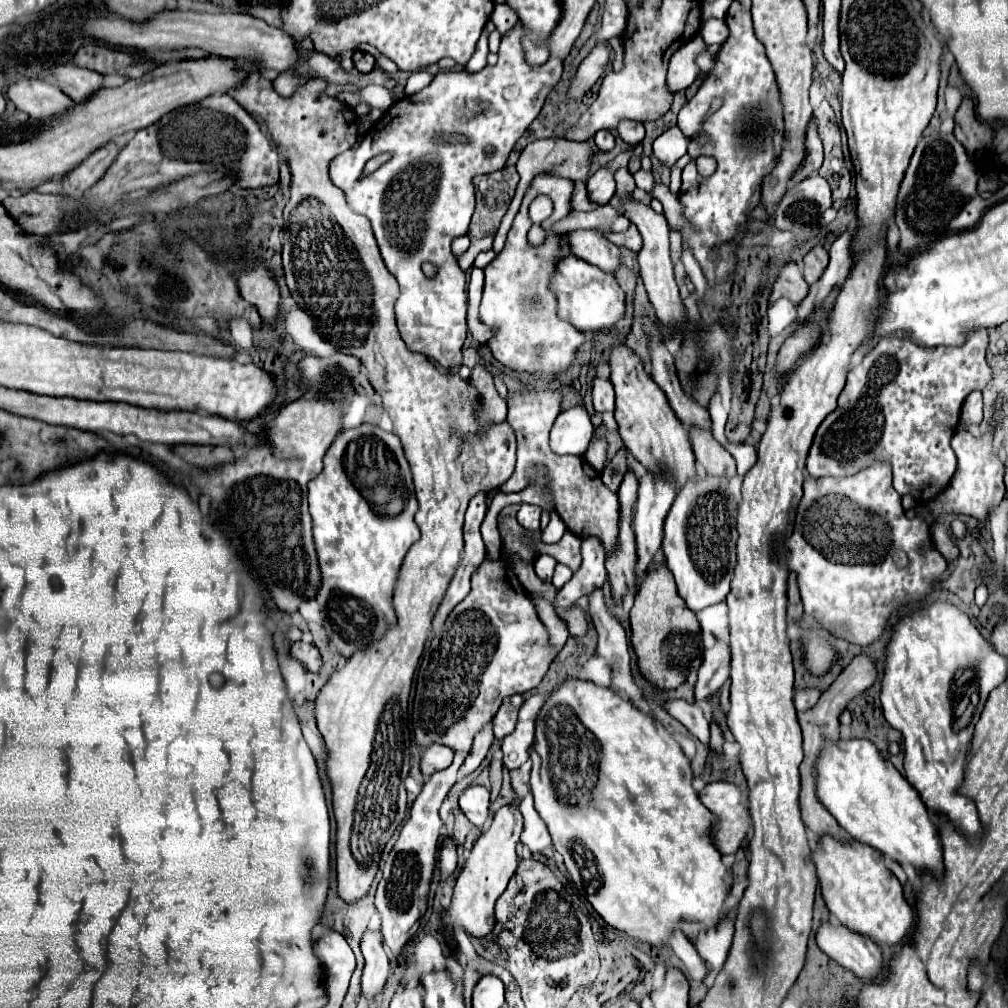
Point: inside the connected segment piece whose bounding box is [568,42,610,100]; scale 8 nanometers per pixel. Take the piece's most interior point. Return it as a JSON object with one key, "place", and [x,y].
{"place":[593,66]}

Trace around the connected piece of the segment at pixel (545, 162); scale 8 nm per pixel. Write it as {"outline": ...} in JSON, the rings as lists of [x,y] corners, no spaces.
{"outline":[[[546,138],[546,140],[536,140],[532,144],[528,144],[522,152],[520,152],[520,158],[518,158],[518,174],[520,174],[520,182],[518,182],[518,188],[516,188],[516,194],[512,198],[512,204],[508,208],[508,212],[504,214],[502,218],[502,224],[496,232],[496,238],[494,238],[494,250],[502,250],[504,248],[504,242],[506,242],[506,234],[512,226],[512,220],[520,208],[520,202],[524,198],[524,192],[526,188],[530,186],[532,178],[542,174],[542,172],[548,172],[548,174],[558,174],[562,178],[570,178],[570,180],[580,180],[580,182],[586,182],[588,180],[588,174],[590,174],[590,164],[592,164],[592,144],[590,142],[568,142],[564,138]]]}

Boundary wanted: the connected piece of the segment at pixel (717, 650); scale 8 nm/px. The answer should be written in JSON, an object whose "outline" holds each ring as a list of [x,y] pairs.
{"outline":[[[716,638],[712,648],[704,648],[702,666],[698,670],[698,682],[696,682],[696,700],[710,698],[726,682],[728,670],[730,670],[728,644]]]}

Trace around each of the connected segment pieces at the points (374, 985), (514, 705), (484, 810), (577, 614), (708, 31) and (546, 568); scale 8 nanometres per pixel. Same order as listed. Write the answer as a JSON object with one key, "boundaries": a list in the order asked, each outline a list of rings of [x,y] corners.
{"boundaries":[[[[378,930],[364,932],[362,954],[366,960],[366,966],[362,972],[362,996],[368,1000],[368,1004],[374,1004],[376,996],[382,994],[382,988],[390,972],[390,962],[382,946],[382,934]]],[[[521,694],[510,696],[510,700],[502,702],[500,712],[494,716],[494,736],[498,740],[502,740],[504,736],[514,732],[514,726],[516,726],[516,720],[518,720],[518,712],[520,712],[522,704],[524,704],[524,698],[522,698]]],[[[470,786],[460,796],[460,808],[468,820],[482,826],[489,817],[490,793],[484,786]]],[[[570,606],[570,608],[556,608],[558,618],[566,624],[570,636],[574,638],[582,638],[588,632],[588,620],[586,614],[580,606]]],[[[711,18],[702,26],[702,38],[708,46],[722,45],[729,36],[729,29],[724,19]]],[[[540,554],[538,560],[534,562],[534,568],[536,568],[536,574],[538,574],[542,580],[550,580],[556,564],[558,564],[558,562],[556,562],[552,556],[548,556],[548,554]]]]}

